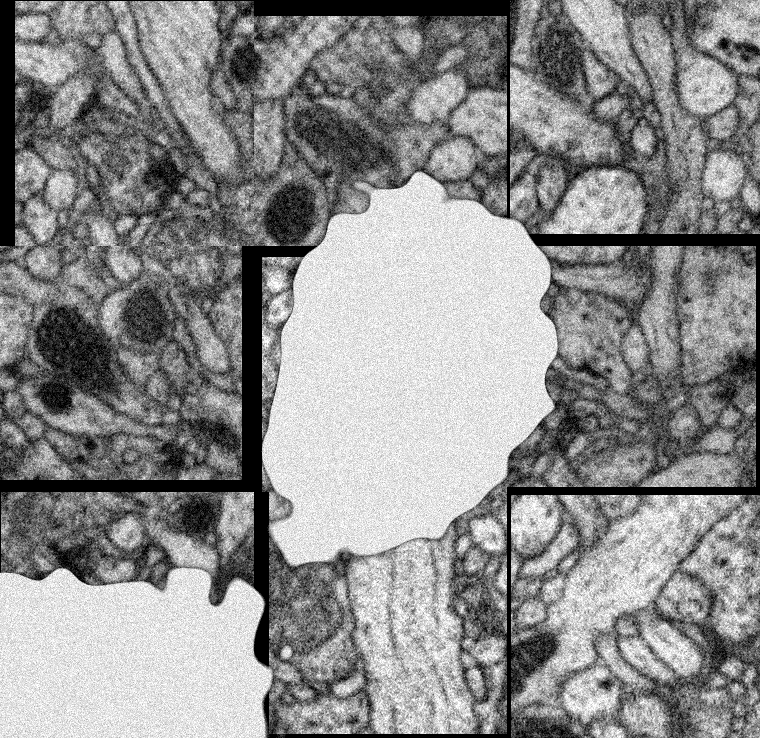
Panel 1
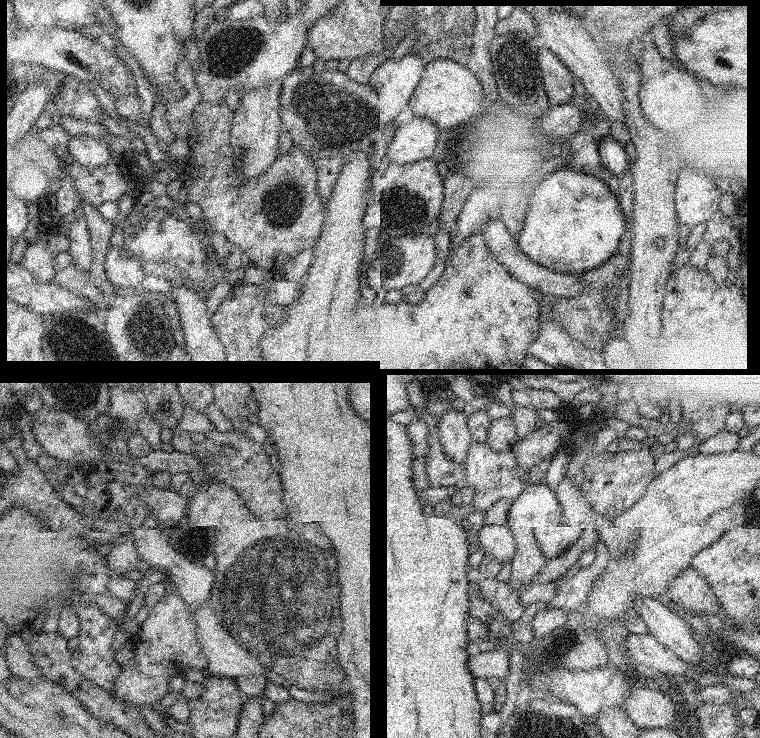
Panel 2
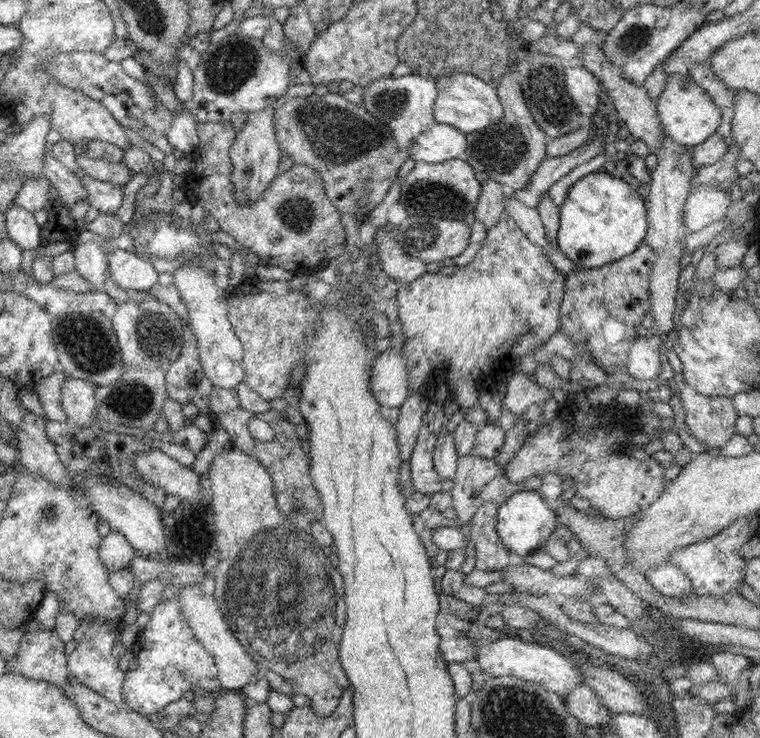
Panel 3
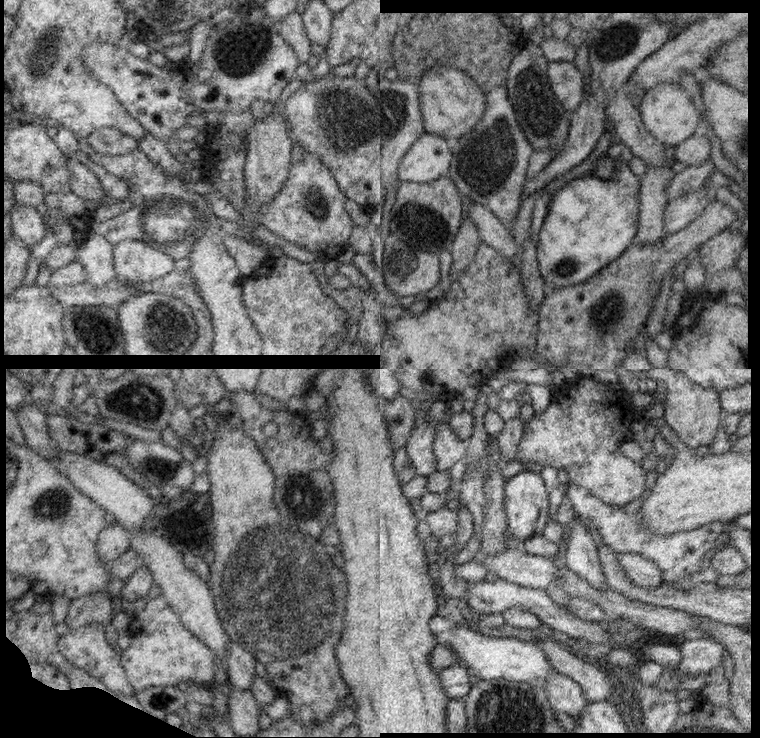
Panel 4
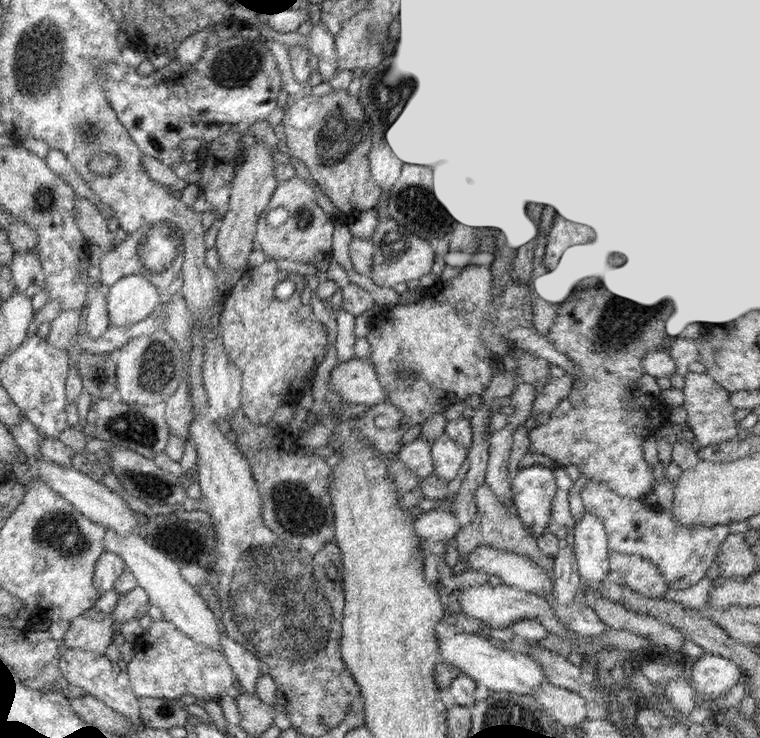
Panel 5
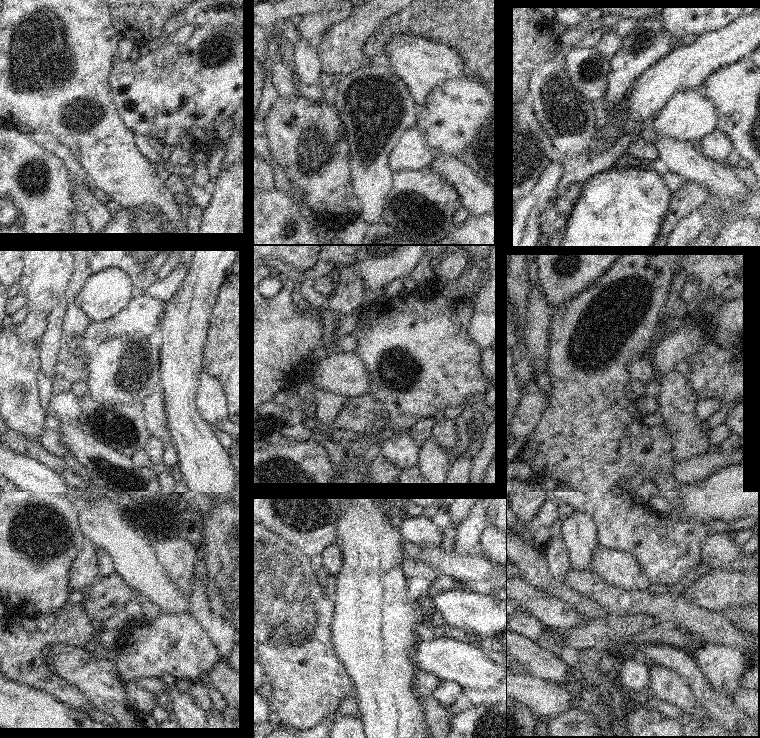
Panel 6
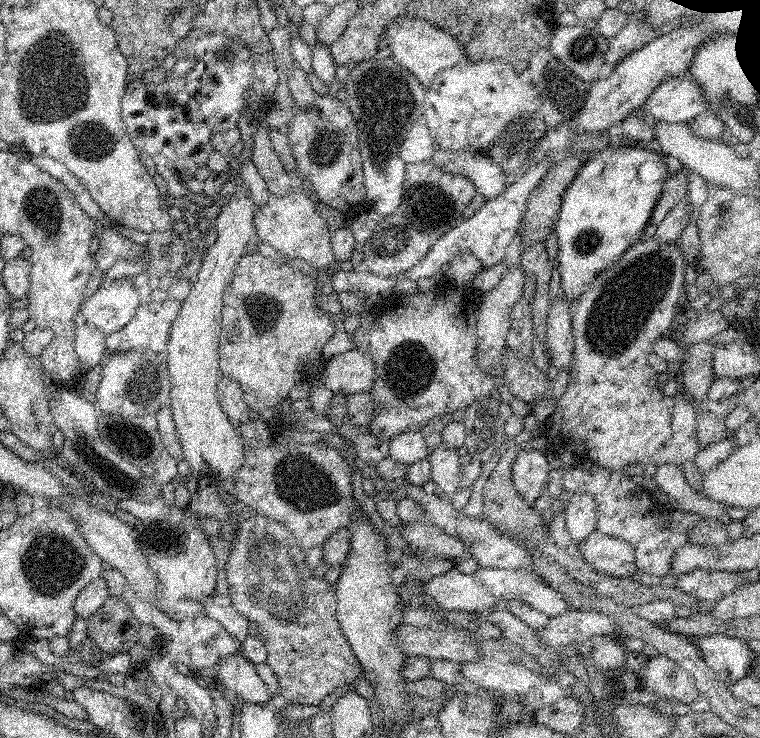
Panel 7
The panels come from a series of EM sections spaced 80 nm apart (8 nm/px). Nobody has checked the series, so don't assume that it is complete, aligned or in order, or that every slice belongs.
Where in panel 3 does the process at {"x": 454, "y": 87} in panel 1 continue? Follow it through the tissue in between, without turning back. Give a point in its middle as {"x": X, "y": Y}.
{"x": 402, "y": 104}

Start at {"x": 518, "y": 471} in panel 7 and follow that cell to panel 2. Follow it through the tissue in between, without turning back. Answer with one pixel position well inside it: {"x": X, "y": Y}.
{"x": 535, "y": 517}

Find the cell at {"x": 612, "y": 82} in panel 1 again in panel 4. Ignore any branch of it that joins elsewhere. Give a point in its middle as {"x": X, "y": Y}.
{"x": 567, "y": 81}

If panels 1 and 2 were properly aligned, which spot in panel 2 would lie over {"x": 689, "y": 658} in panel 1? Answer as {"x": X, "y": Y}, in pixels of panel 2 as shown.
{"x": 706, "y": 655}

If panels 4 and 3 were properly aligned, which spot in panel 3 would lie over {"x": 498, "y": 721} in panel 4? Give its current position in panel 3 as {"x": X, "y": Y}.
{"x": 499, "y": 719}

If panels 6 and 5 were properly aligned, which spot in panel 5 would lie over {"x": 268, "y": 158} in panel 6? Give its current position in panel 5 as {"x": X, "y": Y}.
{"x": 289, "y": 159}

